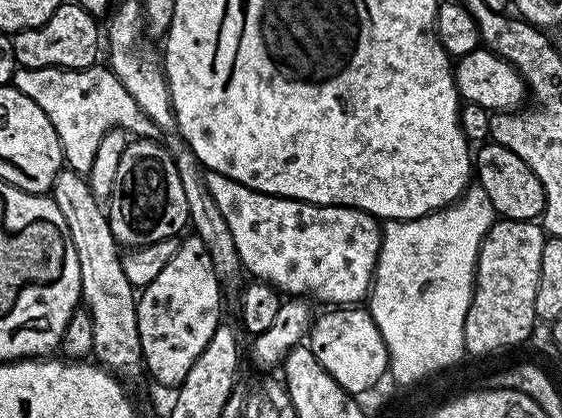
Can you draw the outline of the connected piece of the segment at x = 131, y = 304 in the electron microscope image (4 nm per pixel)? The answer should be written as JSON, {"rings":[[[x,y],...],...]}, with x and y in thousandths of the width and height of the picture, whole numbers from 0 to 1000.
{"rings":[[[112,404],[98,423],[91,474],[105,490],[112,529],[126,557],[133,605],[141,612],[141,663],[144,713],[162,749],[169,778],[169,816],[164,856],[187,885],[201,890],[210,907],[228,911],[254,897],[247,778],[244,775],[246,699],[226,672],[215,632],[217,593],[198,557],[194,517],[181,478],[158,450],[158,431],[142,409]]]}

